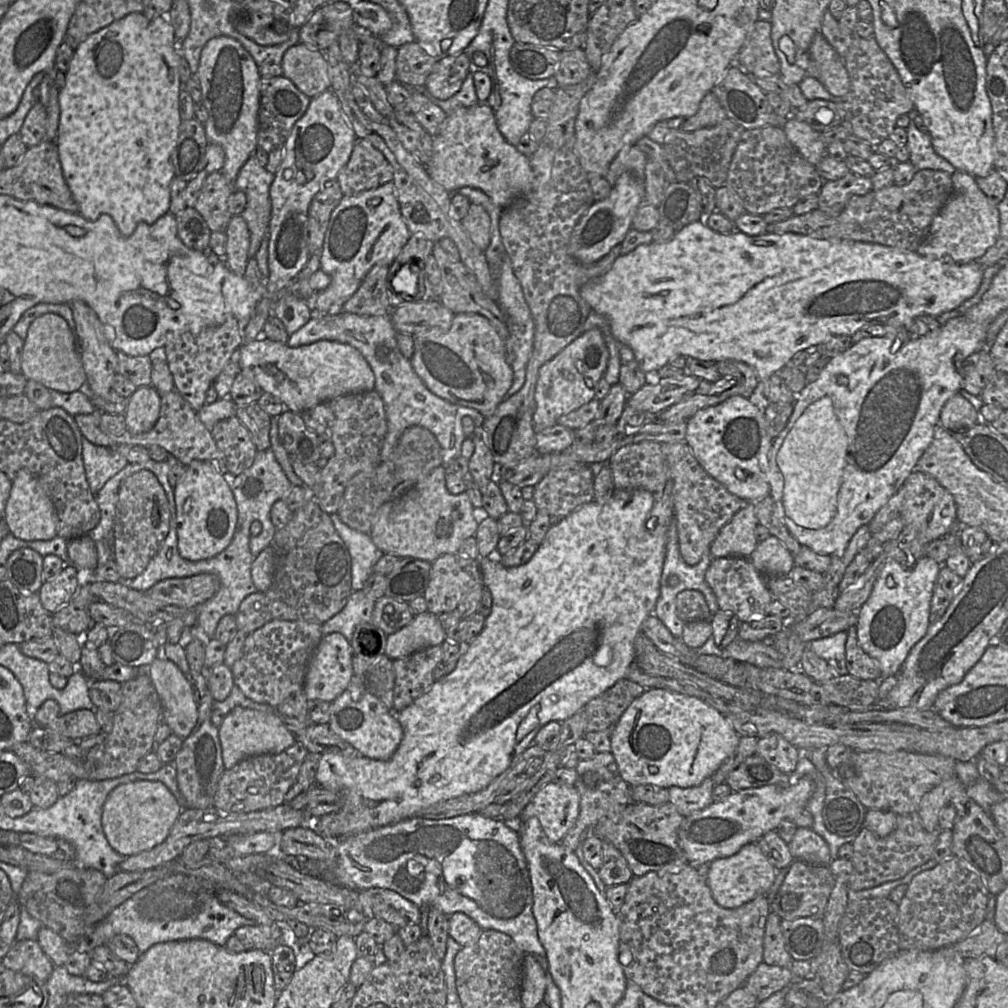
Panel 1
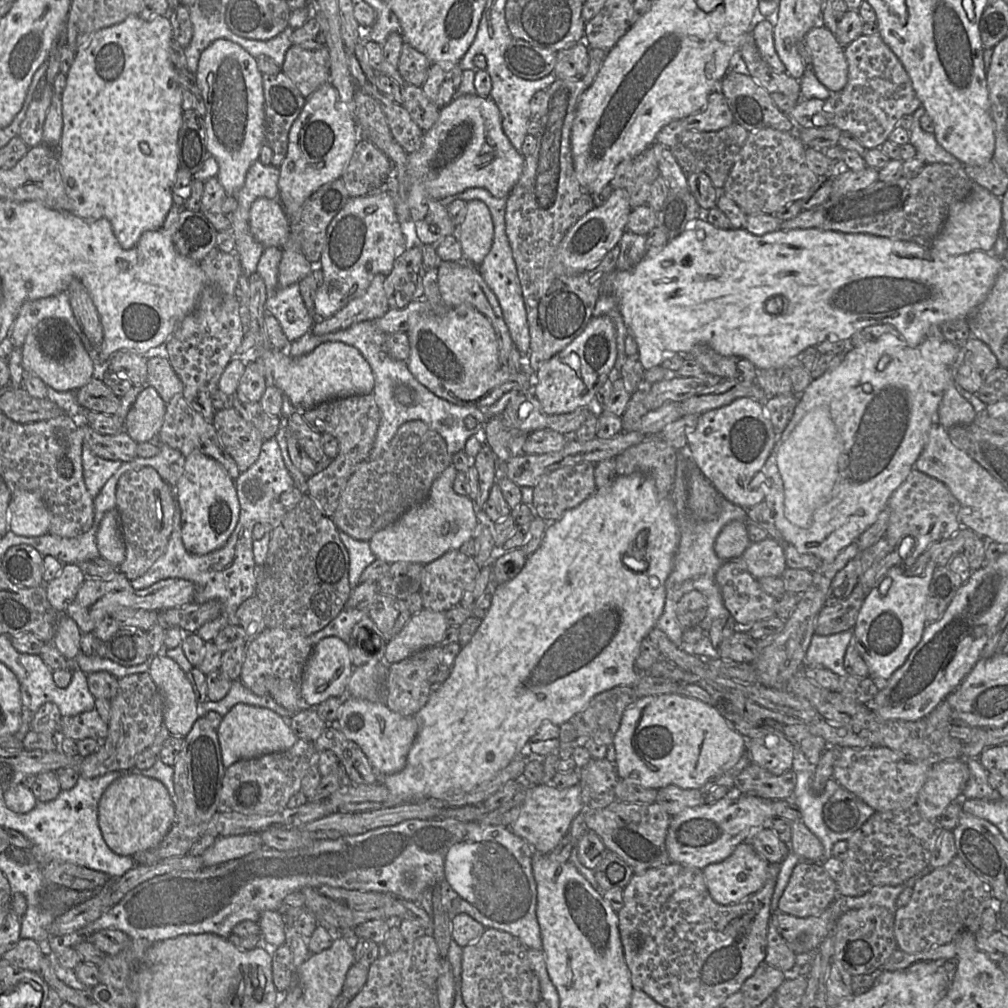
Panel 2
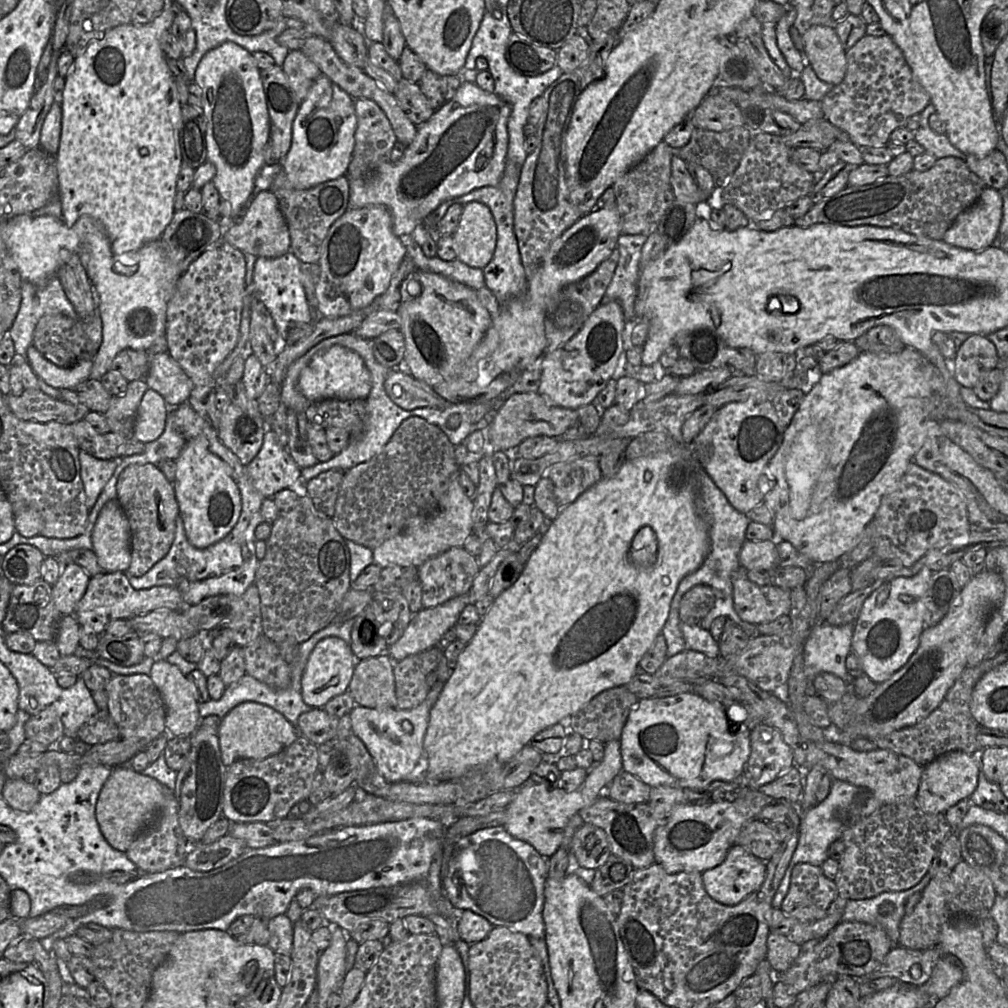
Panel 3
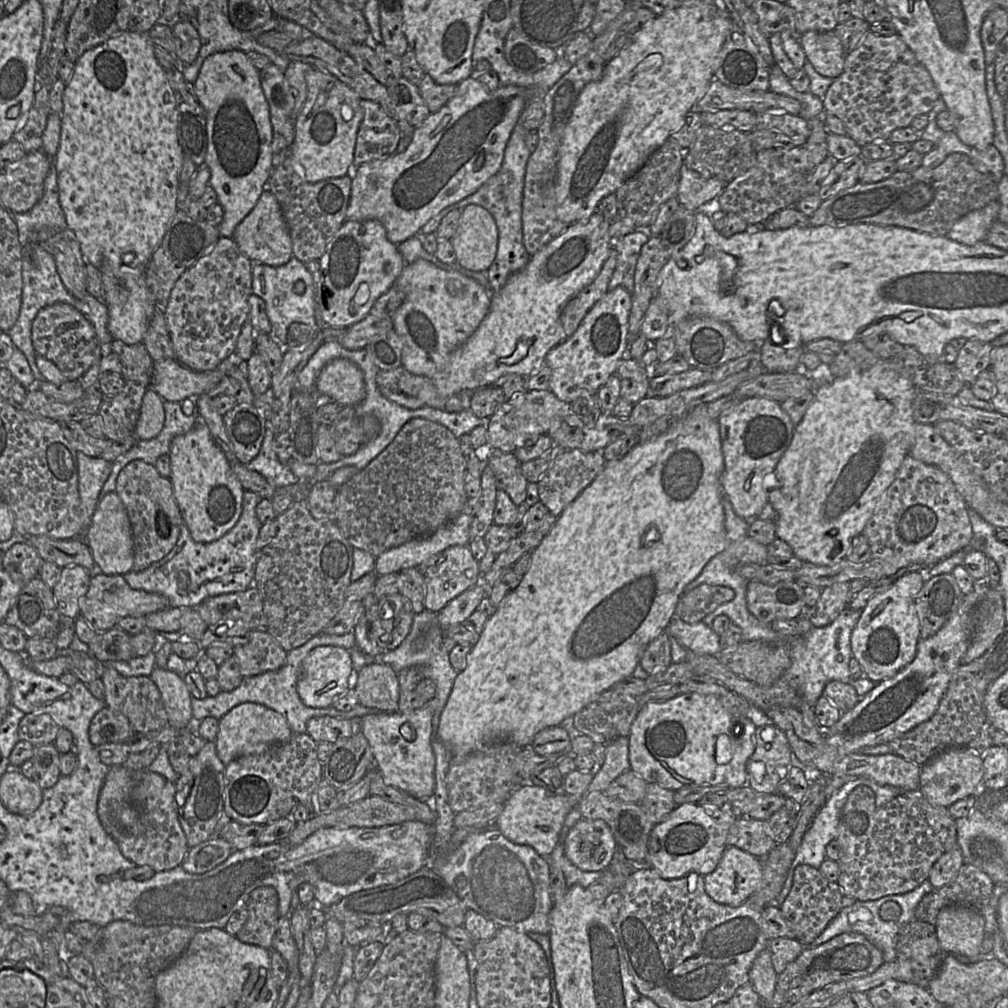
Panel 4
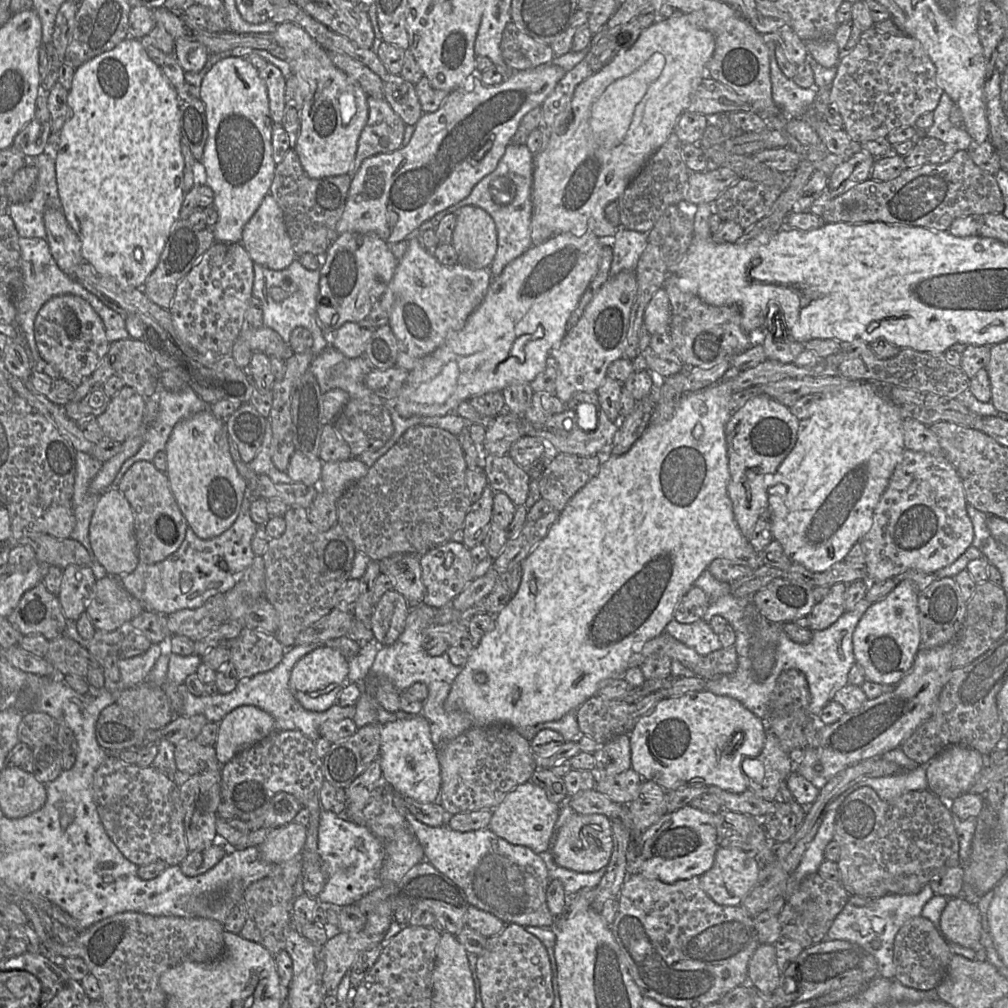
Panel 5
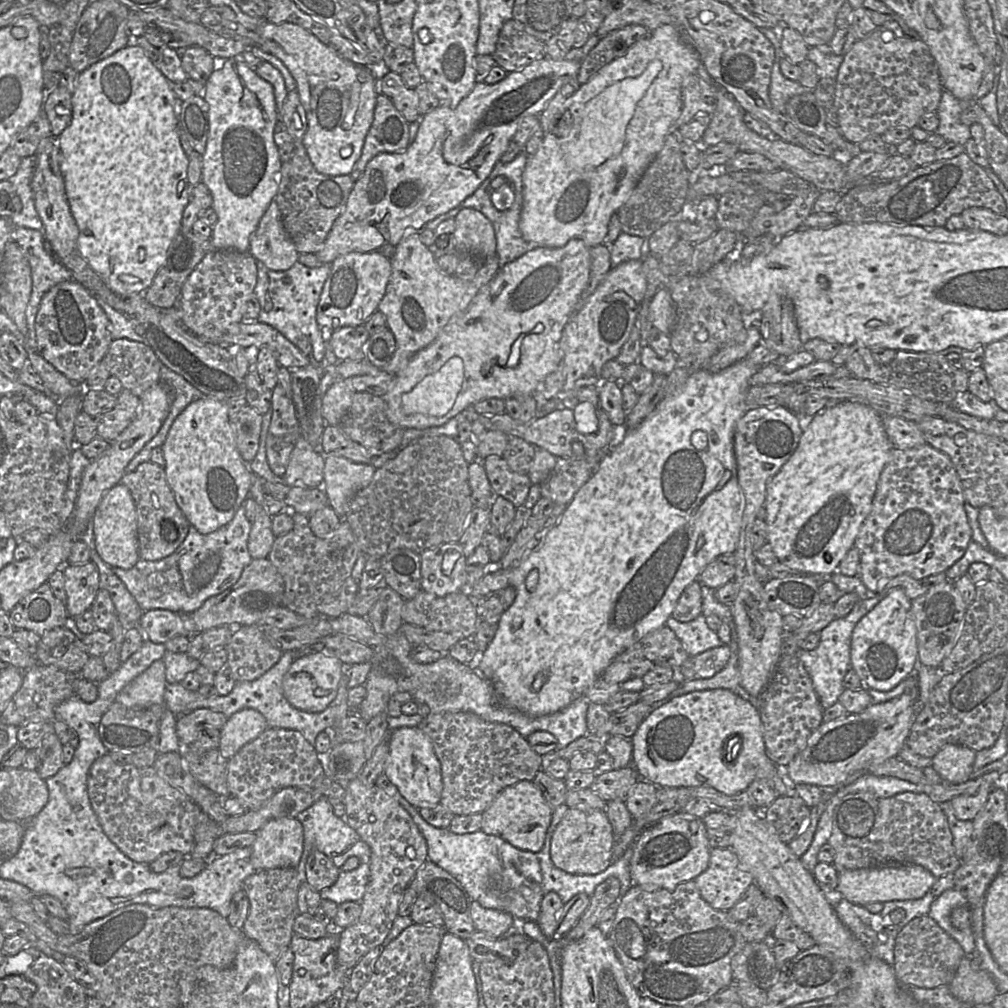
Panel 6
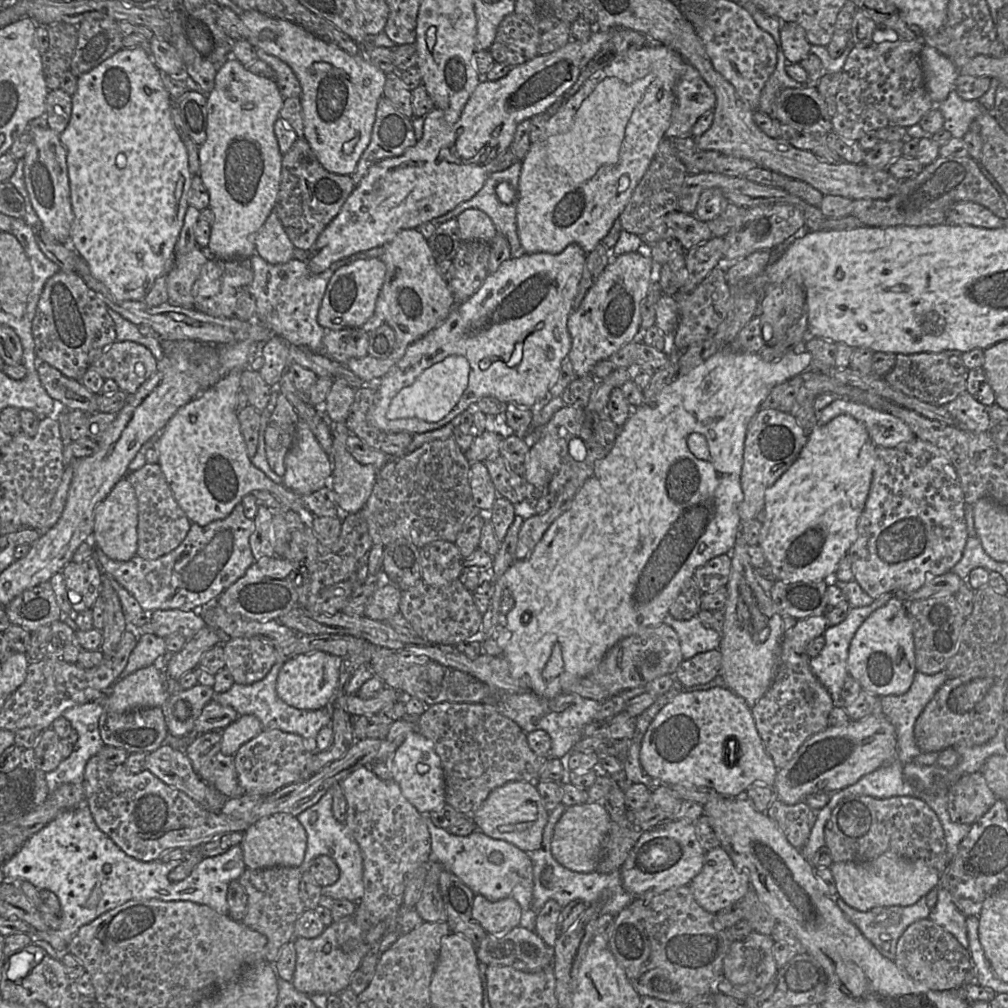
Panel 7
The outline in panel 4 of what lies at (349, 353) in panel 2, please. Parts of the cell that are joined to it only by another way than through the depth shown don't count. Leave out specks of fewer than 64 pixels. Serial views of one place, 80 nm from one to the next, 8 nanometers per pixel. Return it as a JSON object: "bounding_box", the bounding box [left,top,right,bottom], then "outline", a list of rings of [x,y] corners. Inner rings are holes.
{"bounding_box":[317,358,366,406],"outline":[[[346,358],[334,359],[322,369],[317,390],[339,404],[356,406],[366,396],[364,374],[357,364]]]}

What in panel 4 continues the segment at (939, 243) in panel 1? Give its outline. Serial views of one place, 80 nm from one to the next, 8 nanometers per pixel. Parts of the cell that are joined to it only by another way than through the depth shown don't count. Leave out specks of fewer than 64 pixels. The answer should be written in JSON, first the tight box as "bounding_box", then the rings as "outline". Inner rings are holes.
{"bounding_box":[946,200,999,246],"outline":[[[998,200],[990,202],[981,209],[970,211],[953,224],[946,236],[967,246],[985,241],[991,225],[998,218],[999,211]]]}

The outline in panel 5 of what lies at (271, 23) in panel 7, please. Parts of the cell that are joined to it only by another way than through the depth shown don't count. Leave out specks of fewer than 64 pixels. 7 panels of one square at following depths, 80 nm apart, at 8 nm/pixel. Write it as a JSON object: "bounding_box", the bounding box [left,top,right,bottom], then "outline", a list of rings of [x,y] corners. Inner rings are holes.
{"bounding_box":[272,22,368,179],"outline":[[[283,22],[277,25],[272,36],[284,49],[292,73],[301,82],[304,104],[294,150],[304,171],[314,179],[350,174],[361,132],[368,121],[367,94],[359,82],[333,64],[329,52],[300,25]]]}

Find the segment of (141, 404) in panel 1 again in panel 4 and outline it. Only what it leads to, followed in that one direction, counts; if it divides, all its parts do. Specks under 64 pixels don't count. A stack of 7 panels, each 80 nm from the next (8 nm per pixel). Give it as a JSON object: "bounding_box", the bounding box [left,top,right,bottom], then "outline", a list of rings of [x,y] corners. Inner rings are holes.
{"bounding_box":[134,387,165,440],"outline":[[[150,387],[147,388],[140,409],[134,435],[140,440],[156,437],[164,426],[165,411],[161,397]]]}

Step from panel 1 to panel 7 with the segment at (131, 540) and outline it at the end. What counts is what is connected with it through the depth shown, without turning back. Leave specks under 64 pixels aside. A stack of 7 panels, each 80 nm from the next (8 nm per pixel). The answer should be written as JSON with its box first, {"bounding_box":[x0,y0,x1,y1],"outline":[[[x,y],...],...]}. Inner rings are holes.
{"bounding_box":[125,463,192,560],"outline":[[[146,463],[140,469],[128,472],[125,478],[133,486],[138,502],[138,546],[136,555],[144,560],[156,560],[174,551],[185,539],[192,522],[176,502],[159,464]]]}

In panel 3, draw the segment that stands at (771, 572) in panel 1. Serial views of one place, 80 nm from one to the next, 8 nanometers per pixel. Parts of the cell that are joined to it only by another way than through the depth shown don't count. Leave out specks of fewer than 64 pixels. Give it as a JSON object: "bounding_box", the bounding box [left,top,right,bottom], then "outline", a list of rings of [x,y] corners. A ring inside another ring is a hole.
{"bounding_box":[739,539,778,571],"outline":[[[777,539],[745,540],[739,552],[739,563],[745,570],[769,571],[778,565]]]}

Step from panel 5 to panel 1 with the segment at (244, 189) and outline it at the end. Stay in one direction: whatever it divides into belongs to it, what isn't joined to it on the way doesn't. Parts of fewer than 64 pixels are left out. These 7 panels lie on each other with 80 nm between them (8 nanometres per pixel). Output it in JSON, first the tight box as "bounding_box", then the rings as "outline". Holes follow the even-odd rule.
{"bounding_box":[195,36,260,182],"outline":[[[228,36],[210,39],[202,50],[195,73],[202,91],[202,103],[208,112],[205,131],[208,143],[220,145],[225,152],[221,172],[234,182],[241,167],[257,149],[260,107],[260,69],[243,45]]]}

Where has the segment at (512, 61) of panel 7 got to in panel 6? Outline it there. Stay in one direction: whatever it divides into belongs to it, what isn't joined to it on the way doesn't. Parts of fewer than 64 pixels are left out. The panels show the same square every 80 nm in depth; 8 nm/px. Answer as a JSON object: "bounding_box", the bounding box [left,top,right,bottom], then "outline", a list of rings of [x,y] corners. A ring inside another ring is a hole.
{"bounding_box":[492,18,547,73],"outline":[[[511,18],[499,32],[492,57],[509,73],[547,57],[545,47],[545,42],[530,35],[520,21]]]}

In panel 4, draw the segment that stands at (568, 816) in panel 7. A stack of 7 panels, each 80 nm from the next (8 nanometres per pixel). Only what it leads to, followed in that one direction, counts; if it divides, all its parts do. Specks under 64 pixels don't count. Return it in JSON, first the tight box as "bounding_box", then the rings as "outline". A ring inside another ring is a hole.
{"bounding_box":[565,818,617,872],"outline":[[[581,818],[565,839],[565,856],[585,872],[603,871],[613,860],[617,842],[602,819]]]}

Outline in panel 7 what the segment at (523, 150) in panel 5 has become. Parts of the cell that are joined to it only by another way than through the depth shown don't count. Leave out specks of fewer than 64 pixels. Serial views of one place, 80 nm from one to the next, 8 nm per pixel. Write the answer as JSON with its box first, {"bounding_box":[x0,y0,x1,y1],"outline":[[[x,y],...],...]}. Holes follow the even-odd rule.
{"bounding_box":[431,160,525,258],"outline":[[[517,160],[510,167],[502,171],[494,171],[485,181],[483,187],[480,191],[475,194],[471,199],[462,202],[457,205],[450,212],[431,220],[436,227],[440,224],[456,218],[460,213],[469,208],[475,208],[486,213],[492,220],[498,233],[501,233],[509,242],[511,258],[519,258],[525,252],[523,251],[522,245],[520,243],[517,224],[516,224],[516,209],[518,201],[518,188],[519,188],[519,178],[521,172],[522,162]]]}

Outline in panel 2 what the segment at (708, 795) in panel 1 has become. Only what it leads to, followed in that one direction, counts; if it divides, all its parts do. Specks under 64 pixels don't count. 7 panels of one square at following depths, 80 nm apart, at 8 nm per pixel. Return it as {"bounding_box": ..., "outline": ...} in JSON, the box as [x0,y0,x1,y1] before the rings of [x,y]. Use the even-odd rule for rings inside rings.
{"bounding_box":[656,785,705,817],"outline":[[[668,785],[658,790],[656,803],[674,817],[685,808],[704,805],[705,795],[700,789],[682,789],[675,785]]]}

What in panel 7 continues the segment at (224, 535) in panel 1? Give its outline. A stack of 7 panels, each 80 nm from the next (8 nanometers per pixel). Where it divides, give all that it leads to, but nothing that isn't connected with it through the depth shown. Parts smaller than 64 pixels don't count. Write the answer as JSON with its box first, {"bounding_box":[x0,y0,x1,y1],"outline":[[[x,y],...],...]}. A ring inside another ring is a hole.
{"bounding_box":[158,368,315,527],"outline":[[[242,368],[232,369],[214,386],[205,389],[198,397],[181,407],[162,429],[158,438],[158,462],[167,484],[176,502],[189,520],[202,527],[229,516],[235,506],[241,503],[246,495],[253,494],[254,491],[268,491],[278,499],[282,509],[297,512],[306,519],[307,526],[311,526],[311,520],[315,516],[306,510],[301,496],[289,490],[283,484],[276,484],[270,480],[252,464],[247,455],[246,444],[235,410],[237,394],[241,391],[240,372],[242,371]]]}

